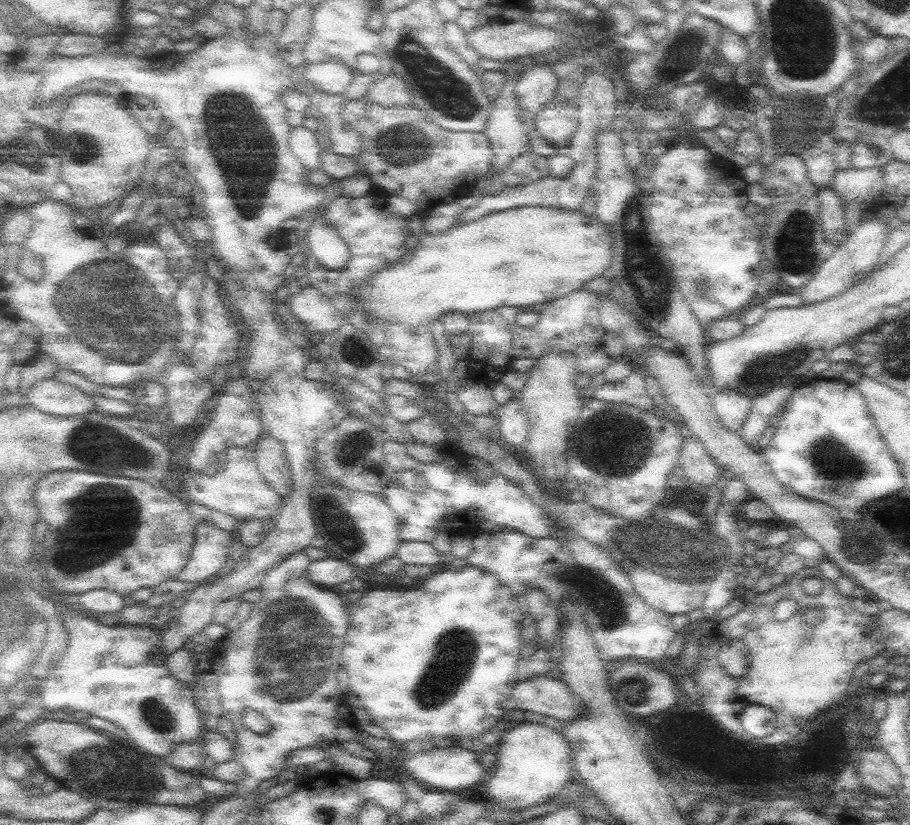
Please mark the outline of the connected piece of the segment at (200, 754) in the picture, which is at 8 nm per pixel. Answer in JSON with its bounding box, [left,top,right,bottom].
[164,731,209,772]

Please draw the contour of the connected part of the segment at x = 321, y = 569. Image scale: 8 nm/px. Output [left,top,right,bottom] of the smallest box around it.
[306,558,356,589]

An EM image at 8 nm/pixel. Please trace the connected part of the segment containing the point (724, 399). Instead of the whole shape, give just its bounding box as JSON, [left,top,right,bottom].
[713,390,751,431]

